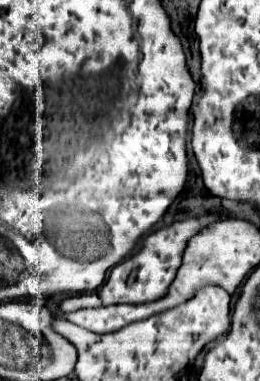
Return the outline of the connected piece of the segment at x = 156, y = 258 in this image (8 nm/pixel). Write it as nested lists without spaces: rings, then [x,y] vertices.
[[[205,215],[205,217],[187,217],[183,221],[177,221],[169,227],[163,227],[155,233],[151,233],[145,243],[143,249],[137,251],[135,255],[123,259],[119,265],[113,267],[109,281],[105,285],[101,285],[97,291],[91,293],[81,293],[81,295],[73,295],[67,297],[61,303],[61,311],[63,313],[71,313],[71,311],[79,311],[79,309],[87,309],[87,307],[107,307],[107,305],[117,305],[117,303],[149,303],[149,301],[157,301],[159,297],[165,297],[169,285],[173,283],[177,269],[181,267],[181,259],[183,259],[183,251],[187,247],[187,241],[197,235],[199,231],[203,231],[205,227],[229,219],[229,215]]]

